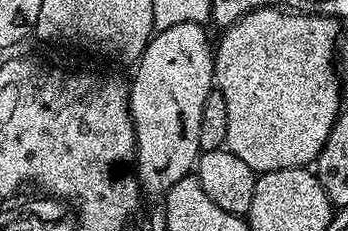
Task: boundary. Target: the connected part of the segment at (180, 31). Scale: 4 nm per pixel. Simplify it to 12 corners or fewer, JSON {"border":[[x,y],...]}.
{"border":[[198,22],[151,35],[129,78],[140,187],[199,160],[215,56]]}

